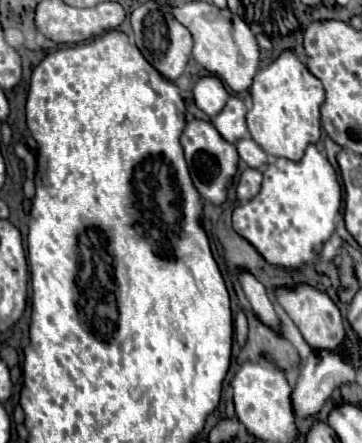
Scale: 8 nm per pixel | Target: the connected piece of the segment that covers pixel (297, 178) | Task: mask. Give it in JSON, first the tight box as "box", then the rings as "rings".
{"box":[232,146,342,268],"rings":[[[308,146],[299,162],[278,158],[266,166],[260,192],[246,204],[234,208],[232,228],[248,240],[268,264],[300,268],[316,262],[316,254],[322,250],[318,246],[330,240],[340,202],[342,194],[334,168],[316,146]]]}

